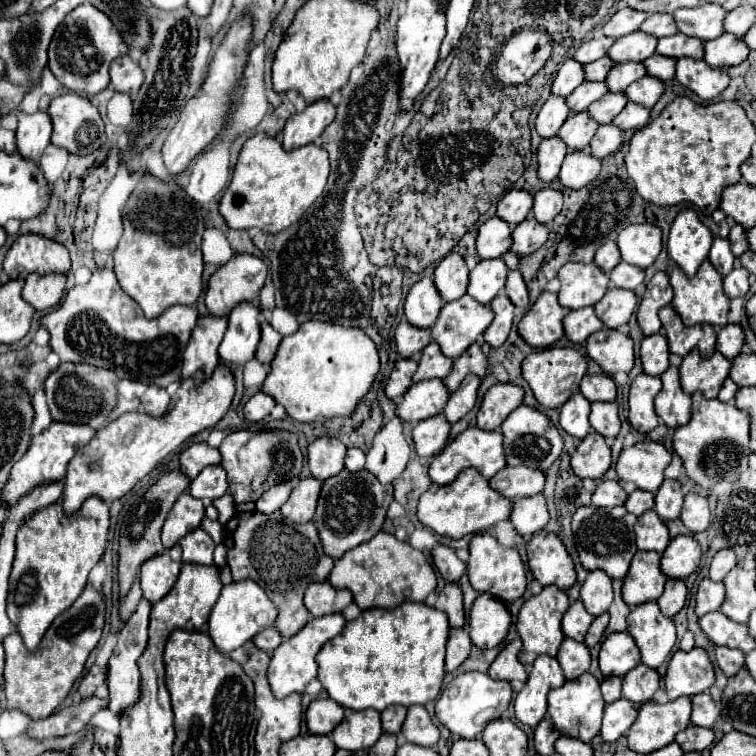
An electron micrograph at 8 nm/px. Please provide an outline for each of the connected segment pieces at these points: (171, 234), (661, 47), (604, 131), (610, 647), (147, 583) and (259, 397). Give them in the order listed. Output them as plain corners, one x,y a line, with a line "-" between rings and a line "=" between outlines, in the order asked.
142,175
142,177
140,177
134,193
132,193
130,199
128,199
128,205
126,205
126,211
124,211
124,233
122,233
122,239
120,239
120,243
118,243
116,247
116,251
114,251
114,273
116,273
116,277
118,277
118,283
120,283
120,287
124,289
124,293
130,295
130,297
142,307
142,311
144,311
144,315
146,315
148,319
160,317
160,315
162,315
168,307
172,307
172,305
194,305
196,299
198,299
198,295
202,293
204,259
202,259
202,251
200,251
200,241
202,241
202,231
204,231
204,217
202,217
200,207
198,207
192,199
188,199
188,195
186,195
182,189
176,189
176,187
178,187
176,183
174,183
174,187
166,187
166,183
162,183
162,181
158,181
158,179
152,179
150,175
=
676,33
676,35
670,35
670,37
658,39
656,51
658,51
660,55
674,57
674,59
680,59
680,57
702,59
702,57
704,57
704,43
702,43
700,39
694,39
694,37
=
614,123
600,125
594,139
592,139
592,143
590,143
592,155
606,157
606,155
618,151
622,147
622,135
624,135
624,131
620,127
616,127
=
612,633
604,639
600,649
600,671
604,677
622,677
636,665
640,665
640,651
630,633
=
174,545
172,549
166,549
162,555
156,555
142,565
142,591
150,603
162,599
176,583
182,565
180,553
180,545
=
256,393
246,405
244,405
244,417
248,419
248,421
262,421
262,419
266,419
270,413
272,413
272,409
274,409
274,399
270,397
270,395
266,395
266,393

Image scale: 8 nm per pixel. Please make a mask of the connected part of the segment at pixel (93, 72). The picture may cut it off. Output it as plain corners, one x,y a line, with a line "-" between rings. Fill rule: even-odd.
82,3
70,15
66,15
62,25
54,33
54,39
48,47
48,67
66,89
94,95
108,87
110,63
118,55
126,55
126,53
128,53
128,47
126,43
122,43
122,37
118,29
112,25
112,21
94,5

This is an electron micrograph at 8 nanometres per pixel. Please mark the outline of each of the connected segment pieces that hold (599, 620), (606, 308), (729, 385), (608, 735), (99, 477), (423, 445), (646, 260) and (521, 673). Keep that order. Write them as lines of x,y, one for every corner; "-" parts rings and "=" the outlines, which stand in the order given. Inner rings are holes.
608,613
598,615
598,617
592,621
592,625
590,625
590,629
588,629
588,635
586,635
586,641
584,641
588,647
594,647
596,643
600,643
600,637
604,635
604,631
606,631
606,627
608,627
608,621
610,621
=
610,287
606,291
606,295
594,305
594,311
606,327
618,329
620,325
628,323
636,305
638,305
638,299
636,299
634,291
=
728,377
726,381
724,381
724,385
722,385
722,389
720,389
720,393
718,393
718,399
720,401
732,401
734,397
736,397
736,391
738,391
738,385
=
618,699
614,705
606,705
604,709
604,721
602,721
602,739
604,741
616,741
622,737
632,723
636,721
636,709
628,699
=
222,361
212,371
210,379
204,379
202,373
198,371
190,379
182,381
176,391
176,401
170,403
170,409
162,417
152,417
146,415
144,411
136,411
136,413
124,413
112,423
108,423
68,463
68,473
64,479
64,493
62,493
64,511
74,513
92,495
100,497
106,503
124,497
180,443
184,443
188,437
204,429
216,427
216,423
228,413
234,393
236,393
234,373
=
434,415
414,427
414,443
420,457
434,457
444,449
452,429
446,421
444,415
=
652,223
630,225
620,231
616,243
626,263
646,269
656,261
662,249
662,231
=
516,637
514,641
510,641
502,651
500,655
494,659
494,663
490,665
490,671
488,675
492,679
504,679
504,681
526,681
528,679
528,671
526,667
518,661
518,651
522,649
522,641

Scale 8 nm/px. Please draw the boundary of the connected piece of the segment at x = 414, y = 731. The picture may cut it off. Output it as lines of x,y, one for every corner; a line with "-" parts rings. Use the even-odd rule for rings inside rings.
414,705
408,709
406,721
402,725
402,735
410,743
422,747
434,747
440,739
440,729
432,723
428,711
422,705

